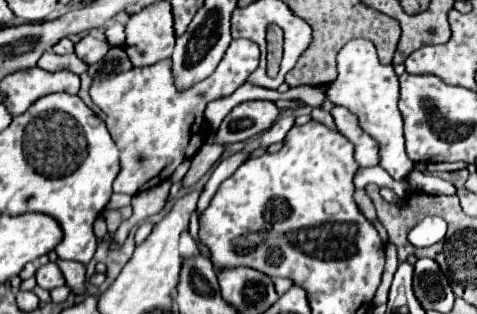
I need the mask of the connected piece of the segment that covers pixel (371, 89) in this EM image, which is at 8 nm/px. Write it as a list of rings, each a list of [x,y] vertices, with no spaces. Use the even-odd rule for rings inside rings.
[[[352,39],[339,51],[336,59],[338,75],[329,85],[327,97],[359,117],[359,127],[379,143],[379,167],[393,179],[403,181],[415,163],[407,157],[403,147],[403,119],[397,109],[399,81],[393,65],[379,63],[377,50],[367,39]]]

